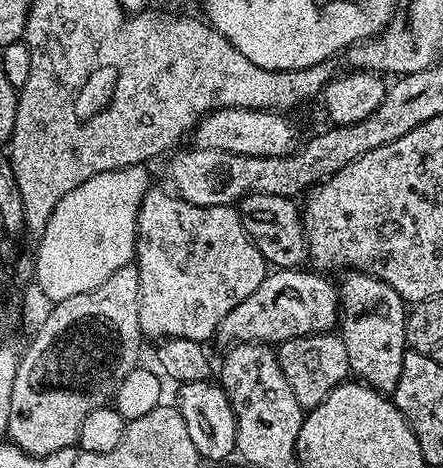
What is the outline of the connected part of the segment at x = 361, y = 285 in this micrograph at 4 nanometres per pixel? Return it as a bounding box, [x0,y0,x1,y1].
[339,270,407,393]

